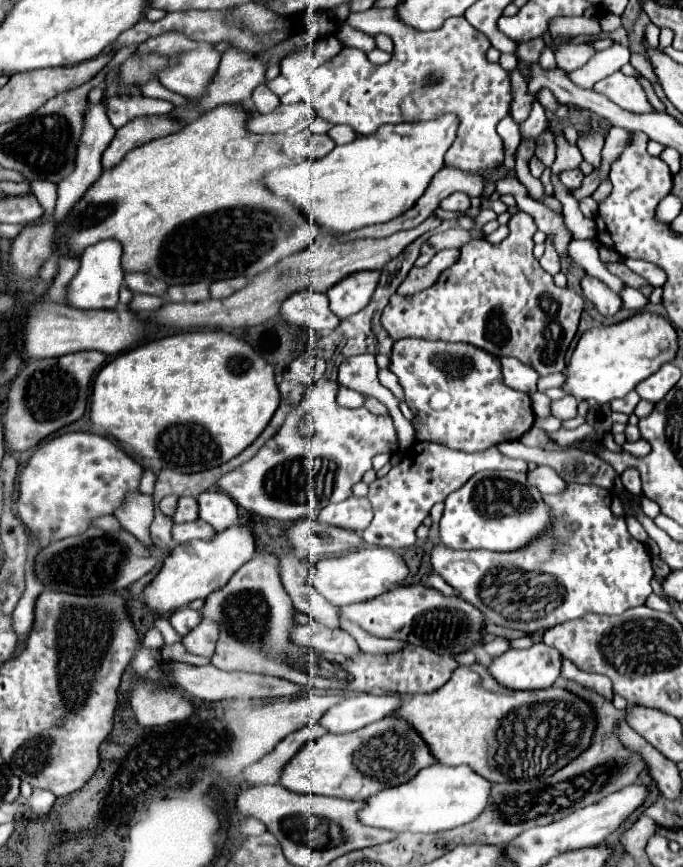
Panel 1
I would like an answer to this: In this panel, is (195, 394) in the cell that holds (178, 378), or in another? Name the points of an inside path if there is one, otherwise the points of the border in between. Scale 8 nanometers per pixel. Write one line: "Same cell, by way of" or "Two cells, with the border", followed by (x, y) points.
Same cell, by way of (193, 398)

